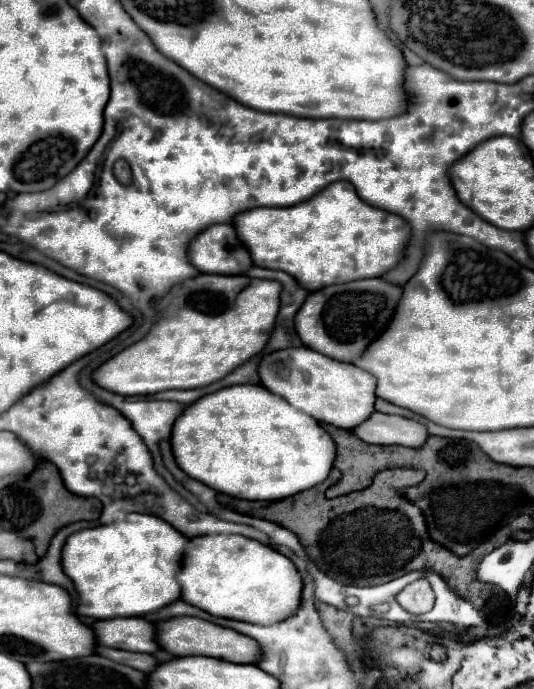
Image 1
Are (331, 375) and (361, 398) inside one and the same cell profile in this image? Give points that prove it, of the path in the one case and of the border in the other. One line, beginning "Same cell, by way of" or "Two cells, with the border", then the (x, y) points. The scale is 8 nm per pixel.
Same cell, by way of (345, 388)

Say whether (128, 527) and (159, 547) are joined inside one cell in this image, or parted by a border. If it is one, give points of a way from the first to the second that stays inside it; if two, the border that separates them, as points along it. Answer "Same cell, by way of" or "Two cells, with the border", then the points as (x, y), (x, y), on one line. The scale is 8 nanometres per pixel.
Same cell, by way of (149, 547), (155, 541), (161, 545)

